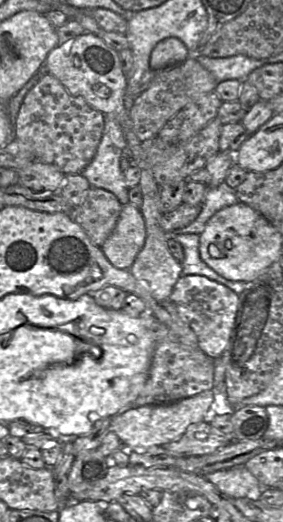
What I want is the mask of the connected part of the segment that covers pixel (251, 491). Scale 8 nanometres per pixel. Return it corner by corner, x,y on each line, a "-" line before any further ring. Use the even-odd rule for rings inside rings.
244,465
215,471
206,475
205,478
220,492
232,498
258,500
261,493
266,489

